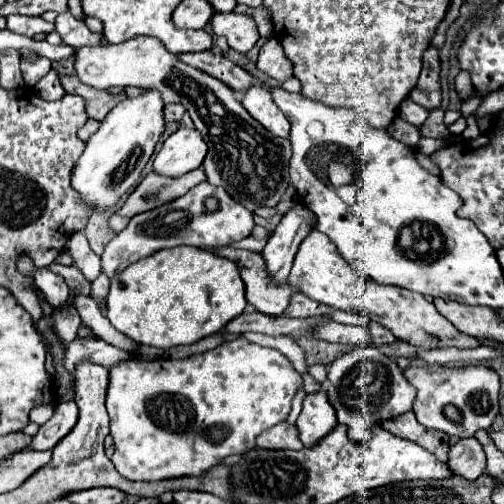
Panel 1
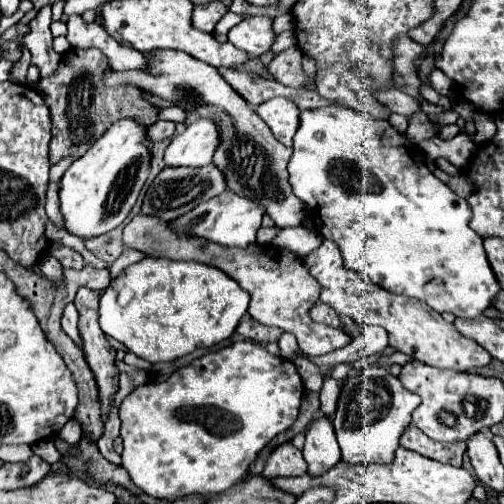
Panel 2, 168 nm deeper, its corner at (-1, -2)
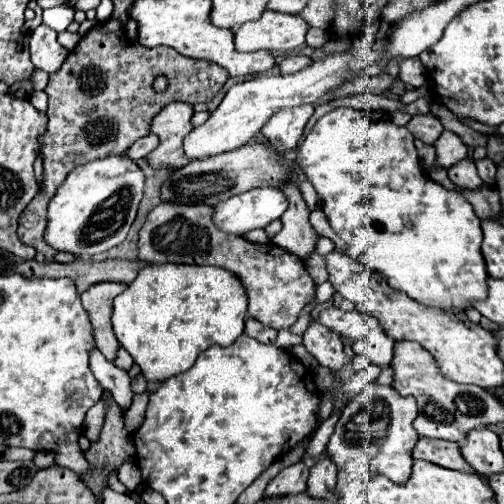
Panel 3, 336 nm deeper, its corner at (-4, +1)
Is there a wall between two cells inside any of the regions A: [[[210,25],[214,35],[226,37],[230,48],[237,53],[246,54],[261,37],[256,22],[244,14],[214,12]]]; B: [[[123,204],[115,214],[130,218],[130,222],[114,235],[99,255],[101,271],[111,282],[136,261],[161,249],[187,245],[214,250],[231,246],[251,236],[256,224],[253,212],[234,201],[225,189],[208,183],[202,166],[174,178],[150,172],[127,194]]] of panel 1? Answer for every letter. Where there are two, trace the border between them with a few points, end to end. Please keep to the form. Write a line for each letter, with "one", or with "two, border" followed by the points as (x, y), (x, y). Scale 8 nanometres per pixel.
A: one
B: two, border (205, 180), (193, 185), (184, 194), (130, 218)

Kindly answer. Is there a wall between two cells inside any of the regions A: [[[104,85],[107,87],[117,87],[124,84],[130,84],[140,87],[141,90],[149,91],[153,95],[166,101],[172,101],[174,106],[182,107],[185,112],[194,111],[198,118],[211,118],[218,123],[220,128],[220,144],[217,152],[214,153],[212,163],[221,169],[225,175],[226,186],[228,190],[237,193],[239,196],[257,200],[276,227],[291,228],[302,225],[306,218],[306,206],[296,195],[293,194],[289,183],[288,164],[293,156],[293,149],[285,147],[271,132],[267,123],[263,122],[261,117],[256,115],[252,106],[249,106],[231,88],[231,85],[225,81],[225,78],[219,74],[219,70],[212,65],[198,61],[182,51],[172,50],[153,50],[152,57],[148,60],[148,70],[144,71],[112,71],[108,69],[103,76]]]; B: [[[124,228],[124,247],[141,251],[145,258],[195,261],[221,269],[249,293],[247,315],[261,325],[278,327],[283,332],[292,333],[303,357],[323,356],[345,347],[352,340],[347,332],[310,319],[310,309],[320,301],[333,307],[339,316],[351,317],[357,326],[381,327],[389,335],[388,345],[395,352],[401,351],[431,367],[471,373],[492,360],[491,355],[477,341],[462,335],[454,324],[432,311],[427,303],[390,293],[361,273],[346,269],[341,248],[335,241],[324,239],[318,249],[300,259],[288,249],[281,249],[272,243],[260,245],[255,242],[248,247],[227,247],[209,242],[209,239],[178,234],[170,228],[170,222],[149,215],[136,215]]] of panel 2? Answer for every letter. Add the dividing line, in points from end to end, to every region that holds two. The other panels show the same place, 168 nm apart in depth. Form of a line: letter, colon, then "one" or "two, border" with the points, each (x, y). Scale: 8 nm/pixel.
A: one
B: two, border (301, 258), (308, 272), (320, 284), (319, 300)

